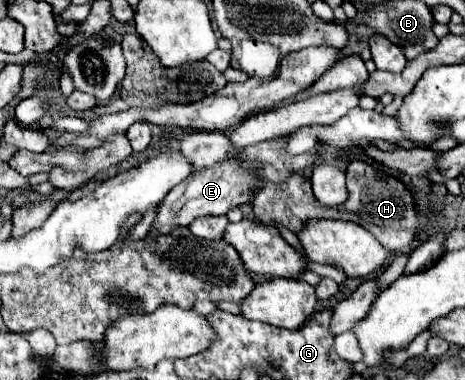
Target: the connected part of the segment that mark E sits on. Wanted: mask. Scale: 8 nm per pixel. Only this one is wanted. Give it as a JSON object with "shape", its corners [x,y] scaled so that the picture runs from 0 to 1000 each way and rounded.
{"shape":[[[475,429],[475,439],[419,450],[398,482],[389,482],[389,492],[372,497],[351,524],[320,624],[333,629],[338,618],[359,618],[381,597],[406,597],[424,571],[484,566],[492,550],[505,550],[523,534],[535,534],[535,461],[527,461],[518,429]]]}

